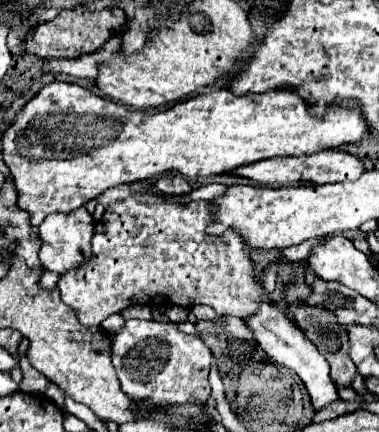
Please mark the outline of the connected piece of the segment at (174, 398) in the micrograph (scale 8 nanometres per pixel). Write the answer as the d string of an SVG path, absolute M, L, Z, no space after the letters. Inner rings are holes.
M129 319L125 325L111 333L111 363L117 371L121 391L133 399L135 403L151 403L151 405L185 405L189 401L193 403L205 403L211 395L209 387L209 365L213 361L213 355L209 347L201 341L201 337L181 333L175 323L163 323L163 321L139 321Z

